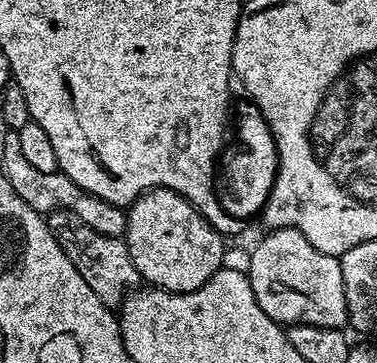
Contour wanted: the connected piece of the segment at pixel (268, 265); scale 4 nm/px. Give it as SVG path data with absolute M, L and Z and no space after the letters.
M276 229L265 235L258 246L249 250L251 269L248 274L256 303L260 303L264 315L283 327L311 325L342 329L350 316L341 260L312 247L298 229Z

